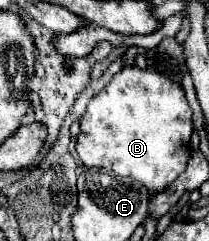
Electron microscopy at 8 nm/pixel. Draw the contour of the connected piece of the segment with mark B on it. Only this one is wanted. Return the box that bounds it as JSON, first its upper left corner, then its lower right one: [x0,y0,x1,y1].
[77,67,191,193]

